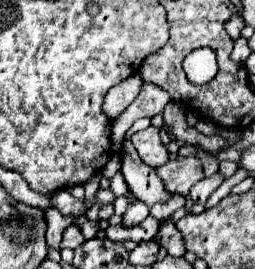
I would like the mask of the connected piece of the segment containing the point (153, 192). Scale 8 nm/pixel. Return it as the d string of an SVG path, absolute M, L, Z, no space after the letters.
M123 142L123 168L121 174L125 176L125 182L133 196L141 202L145 202L149 208L157 202L167 202L171 194L165 188L165 182L157 176L155 168L143 164L133 144Z

